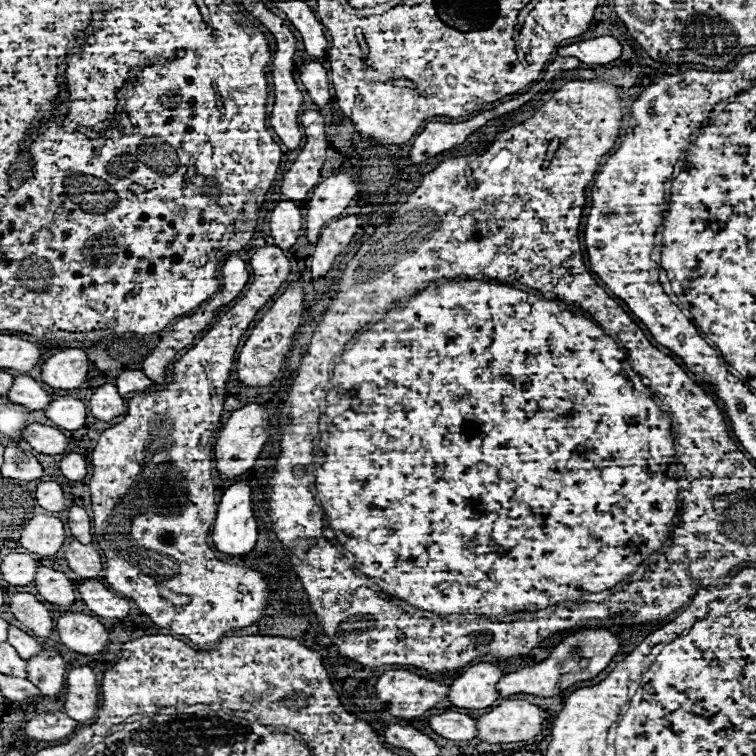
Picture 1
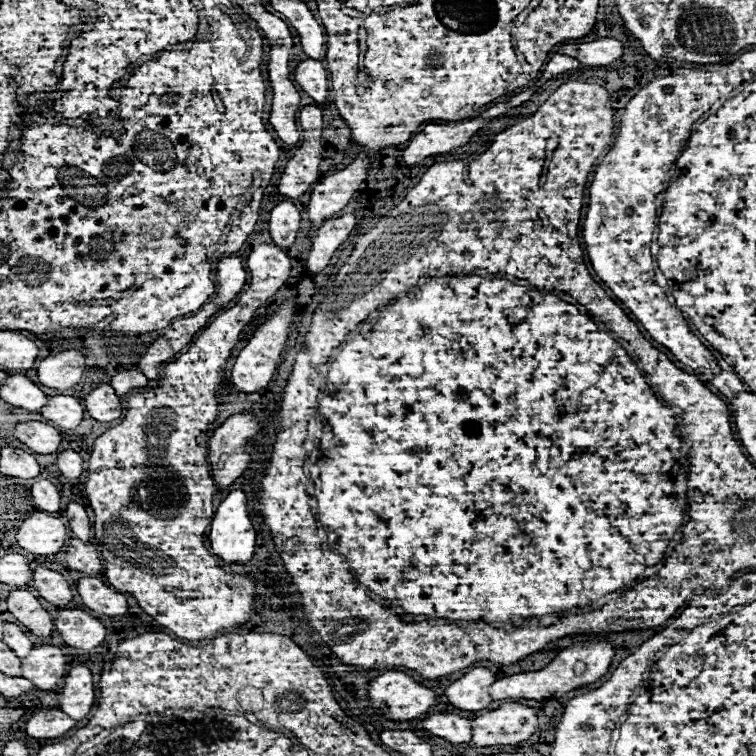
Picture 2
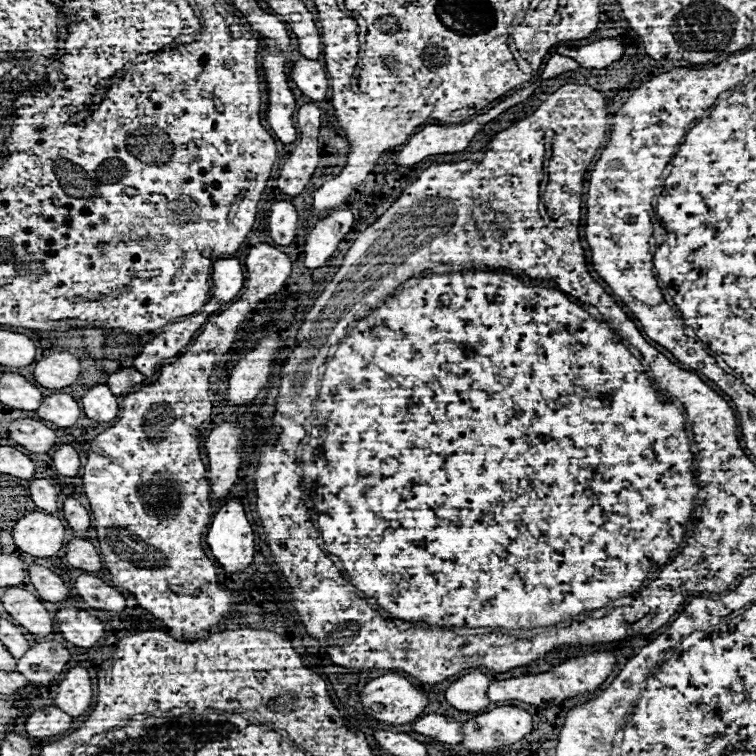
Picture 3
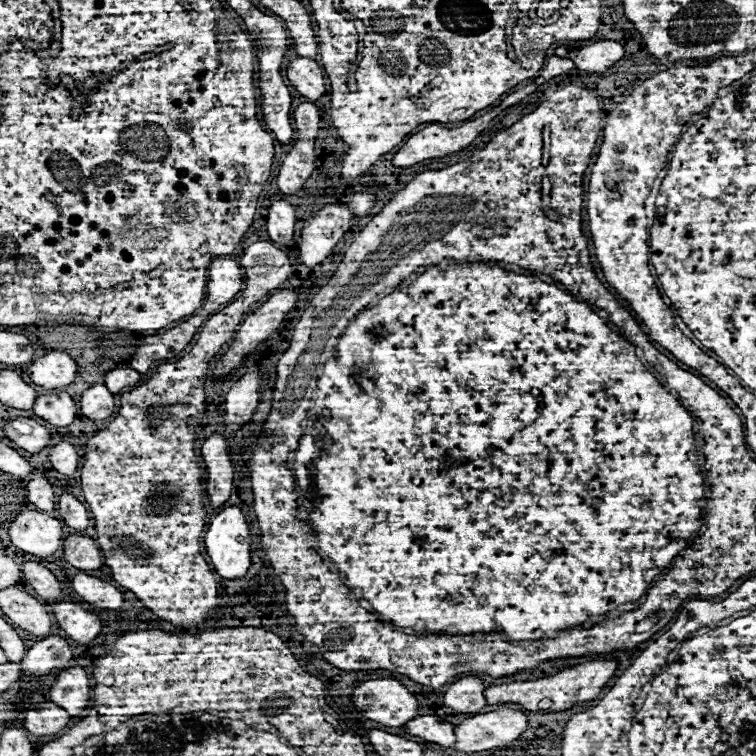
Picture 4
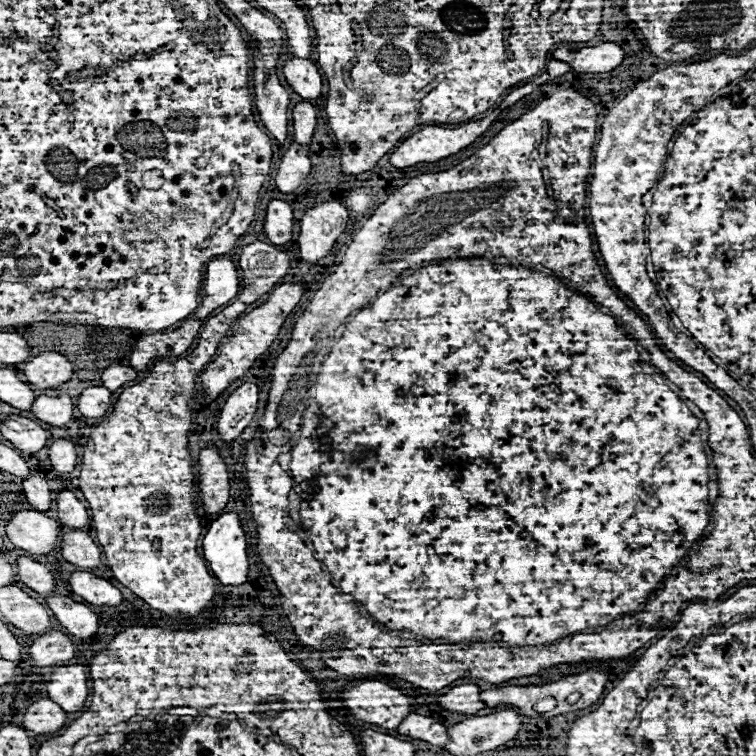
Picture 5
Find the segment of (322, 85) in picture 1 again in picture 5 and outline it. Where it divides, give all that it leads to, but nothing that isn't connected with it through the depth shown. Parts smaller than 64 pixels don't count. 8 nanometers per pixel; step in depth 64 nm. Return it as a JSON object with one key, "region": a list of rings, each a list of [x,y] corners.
{"region":[[[292,58],[284,64],[282,74],[290,84],[290,88],[304,100],[312,100],[322,94],[322,76],[312,60]]]}

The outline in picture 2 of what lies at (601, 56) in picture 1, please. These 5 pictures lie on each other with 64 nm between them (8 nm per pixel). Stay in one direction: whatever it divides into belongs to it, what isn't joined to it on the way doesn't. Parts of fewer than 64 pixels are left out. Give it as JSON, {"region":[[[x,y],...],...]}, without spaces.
{"region":[[[600,38],[586,44],[566,44],[560,46],[558,52],[576,58],[582,66],[600,68],[612,64],[622,56],[622,44],[616,38]]]}

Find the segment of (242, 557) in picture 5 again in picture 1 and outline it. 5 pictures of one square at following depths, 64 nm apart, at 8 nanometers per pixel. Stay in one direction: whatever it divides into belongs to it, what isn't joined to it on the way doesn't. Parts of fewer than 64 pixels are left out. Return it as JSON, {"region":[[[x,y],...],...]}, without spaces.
{"region":[[[248,482],[226,488],[216,522],[212,526],[214,548],[226,556],[246,556],[254,548],[258,526],[252,516],[252,498]]]}

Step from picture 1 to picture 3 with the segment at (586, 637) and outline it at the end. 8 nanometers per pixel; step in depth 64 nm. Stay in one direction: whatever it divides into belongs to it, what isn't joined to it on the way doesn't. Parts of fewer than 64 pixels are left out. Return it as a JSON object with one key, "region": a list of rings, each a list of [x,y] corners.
{"region":[[[594,650],[586,656],[570,658],[552,668],[550,672],[538,674],[538,676],[520,676],[520,678],[510,678],[510,680],[500,680],[492,682],[488,688],[488,698],[492,702],[502,702],[502,700],[520,700],[532,706],[540,706],[542,702],[554,702],[556,706],[562,706],[566,700],[582,694],[592,694],[600,688],[600,684],[606,682],[606,678],[612,674],[616,664],[616,658],[608,650]]]}

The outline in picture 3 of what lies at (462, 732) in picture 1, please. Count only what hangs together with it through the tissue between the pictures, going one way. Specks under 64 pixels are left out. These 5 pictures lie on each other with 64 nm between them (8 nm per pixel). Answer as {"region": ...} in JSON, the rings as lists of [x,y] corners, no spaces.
{"region":[[[428,714],[418,720],[414,720],[414,732],[434,738],[444,744],[460,744],[462,734],[460,734],[460,722],[452,720],[450,716],[440,716],[440,714]]]}

